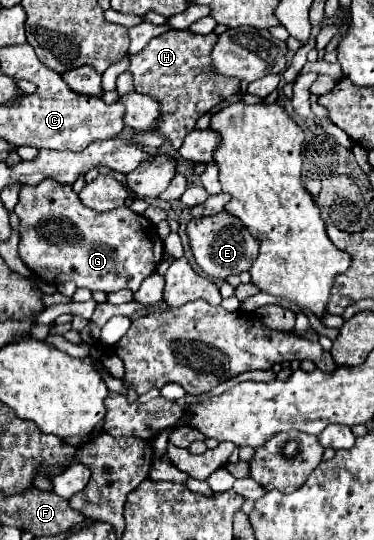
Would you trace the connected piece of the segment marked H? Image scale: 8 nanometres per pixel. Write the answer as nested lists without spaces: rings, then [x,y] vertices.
[[[189,29],[169,31],[151,39],[137,55],[131,55],[129,71],[135,81],[135,91],[151,95],[161,103],[163,121],[159,123],[157,133],[169,137],[173,149],[181,147],[183,139],[191,133],[201,115],[239,91],[239,81],[235,81],[235,77],[219,77],[217,73],[211,73],[211,65],[207,61],[211,61],[215,41],[217,33],[195,35]]]

